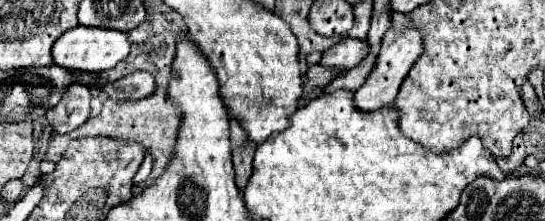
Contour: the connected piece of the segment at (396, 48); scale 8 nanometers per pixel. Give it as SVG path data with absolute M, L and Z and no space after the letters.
M390 27L382 41L382 49L380 49L380 55L376 59L372 73L368 75L366 83L354 93L354 107L358 111L372 113L386 105L392 105L396 99L396 93L398 93L398 85L402 83L402 77L406 77L406 73L410 71L410 65L414 65L414 61L420 55L422 55L422 35L418 33L418 29L396 31Z

